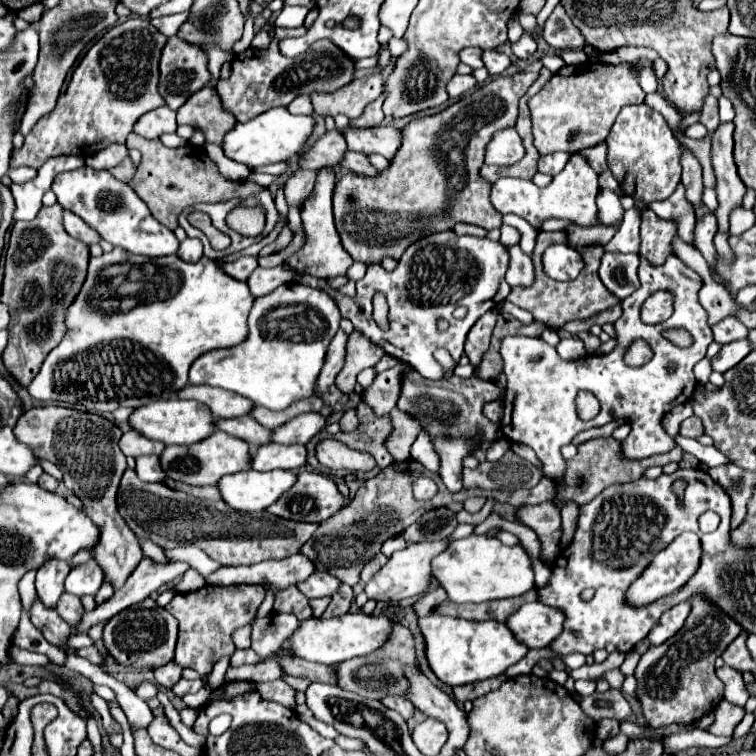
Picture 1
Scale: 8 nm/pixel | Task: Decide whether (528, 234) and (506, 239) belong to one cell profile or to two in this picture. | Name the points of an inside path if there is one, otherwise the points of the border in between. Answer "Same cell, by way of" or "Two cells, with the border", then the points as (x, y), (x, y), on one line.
Two cells, with the border (503, 224), (515, 227), (520, 232), (521, 238), (519, 244)

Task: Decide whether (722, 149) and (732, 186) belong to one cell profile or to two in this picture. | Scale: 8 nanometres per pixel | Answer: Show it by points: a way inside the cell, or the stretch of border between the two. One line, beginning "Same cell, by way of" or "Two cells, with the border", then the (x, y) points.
Same cell, by way of (732, 168)

